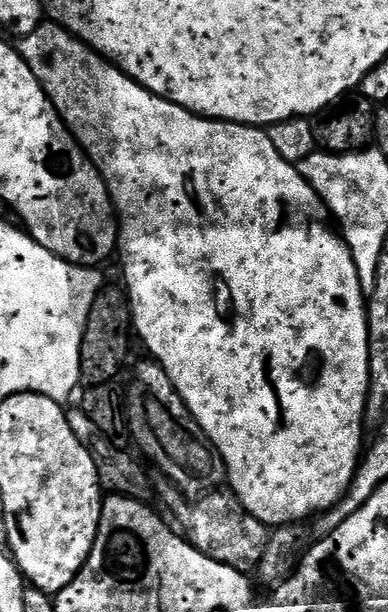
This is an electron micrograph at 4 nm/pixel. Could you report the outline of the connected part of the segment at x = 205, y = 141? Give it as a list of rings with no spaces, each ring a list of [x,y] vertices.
[[[59,26],[53,29],[53,32],[41,30],[23,37],[19,41],[18,51],[30,70],[34,70],[44,93],[51,98],[56,113],[64,119],[64,125],[92,159],[112,196],[112,206],[118,217],[118,257],[124,263],[123,283],[132,306],[135,335],[148,347],[147,355],[161,364],[166,374],[170,374],[170,382],[174,382],[190,414],[194,414],[198,426],[202,426],[210,442],[220,451],[220,457],[228,467],[227,483],[247,512],[254,514],[254,518],[263,524],[288,526],[315,512],[334,507],[344,495],[349,495],[362,463],[368,383],[372,378],[366,293],[347,242],[333,225],[333,229],[328,225],[330,213],[324,207],[323,200],[314,186],[302,178],[299,167],[286,162],[286,158],[278,154],[263,127],[230,124],[227,120],[198,116],[174,102],[163,100],[146,90],[137,80],[130,79],[99,52],[80,43],[72,33],[65,32]]]

